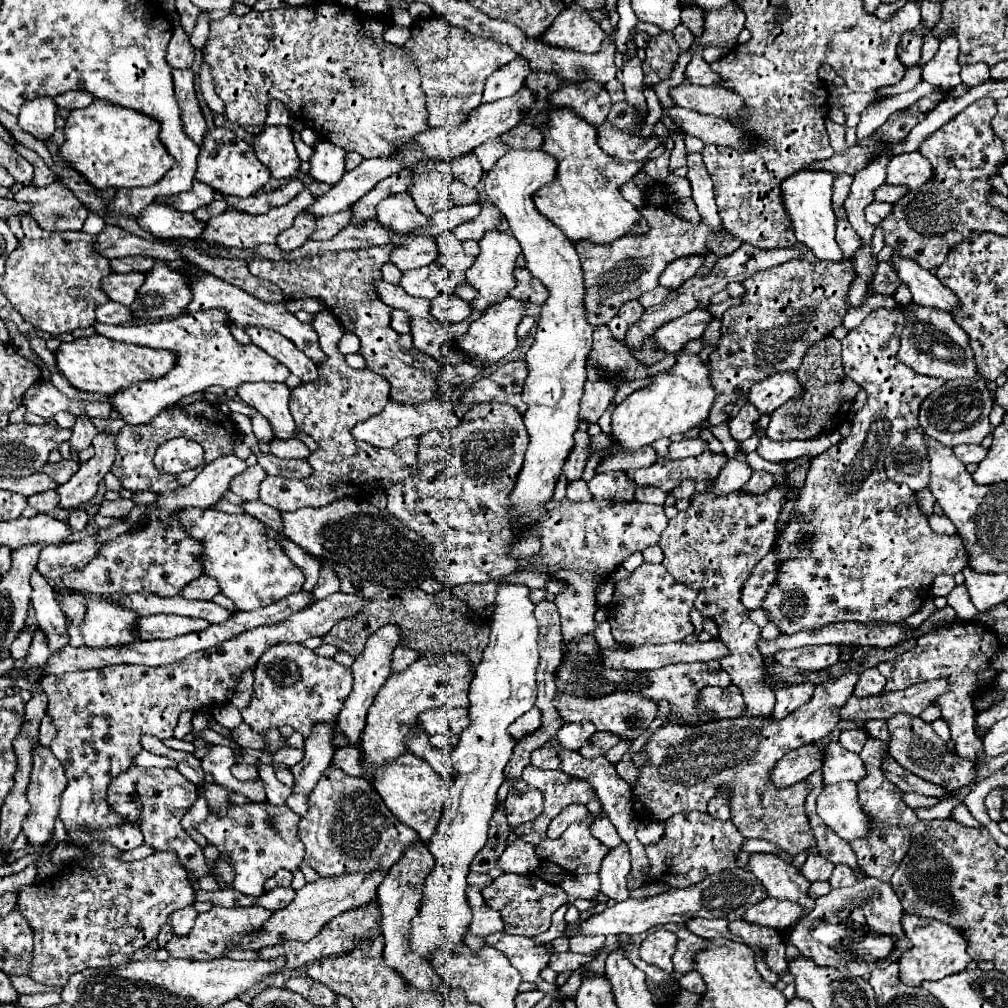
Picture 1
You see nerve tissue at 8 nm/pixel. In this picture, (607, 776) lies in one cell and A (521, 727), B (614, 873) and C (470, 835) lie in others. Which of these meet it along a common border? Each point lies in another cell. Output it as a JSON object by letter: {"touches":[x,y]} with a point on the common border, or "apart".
{"A":"apart","B":{"touches":[629,853]},"C":"apart"}

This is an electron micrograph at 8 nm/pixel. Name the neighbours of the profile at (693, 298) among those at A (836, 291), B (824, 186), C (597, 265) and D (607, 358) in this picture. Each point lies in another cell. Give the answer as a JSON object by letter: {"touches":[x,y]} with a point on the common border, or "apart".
{"A":{"touches":[778,265]},"B":{"touches":[809,249]},"C":{"touches":[731,252]},"D":{"touches":[625,345]}}

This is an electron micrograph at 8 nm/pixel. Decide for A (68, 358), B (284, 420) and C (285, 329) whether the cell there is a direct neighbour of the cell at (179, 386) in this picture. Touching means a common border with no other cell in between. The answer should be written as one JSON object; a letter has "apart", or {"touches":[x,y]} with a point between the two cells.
{"A":{"touches":[144,346]},"B":{"touches":[260,381]},"C":{"touches":[210,309]}}

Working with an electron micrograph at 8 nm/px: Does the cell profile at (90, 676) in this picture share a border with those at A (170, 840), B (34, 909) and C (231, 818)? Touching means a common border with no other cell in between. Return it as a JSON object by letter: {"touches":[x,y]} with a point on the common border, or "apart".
{"A":{"touches":[116,811]},"B":{"touches":[104,842]},"C":"apart"}

